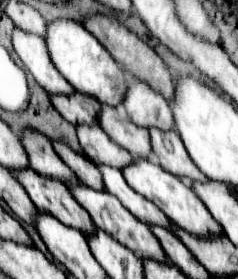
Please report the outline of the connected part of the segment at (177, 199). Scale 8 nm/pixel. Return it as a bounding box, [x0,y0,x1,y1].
[122,158,222,236]

